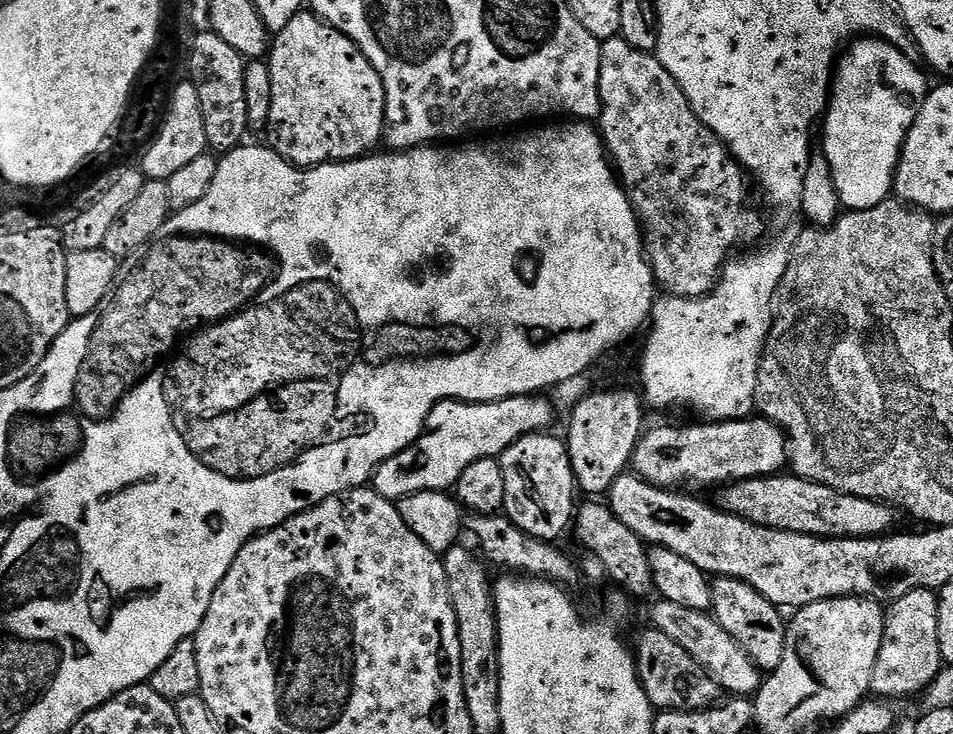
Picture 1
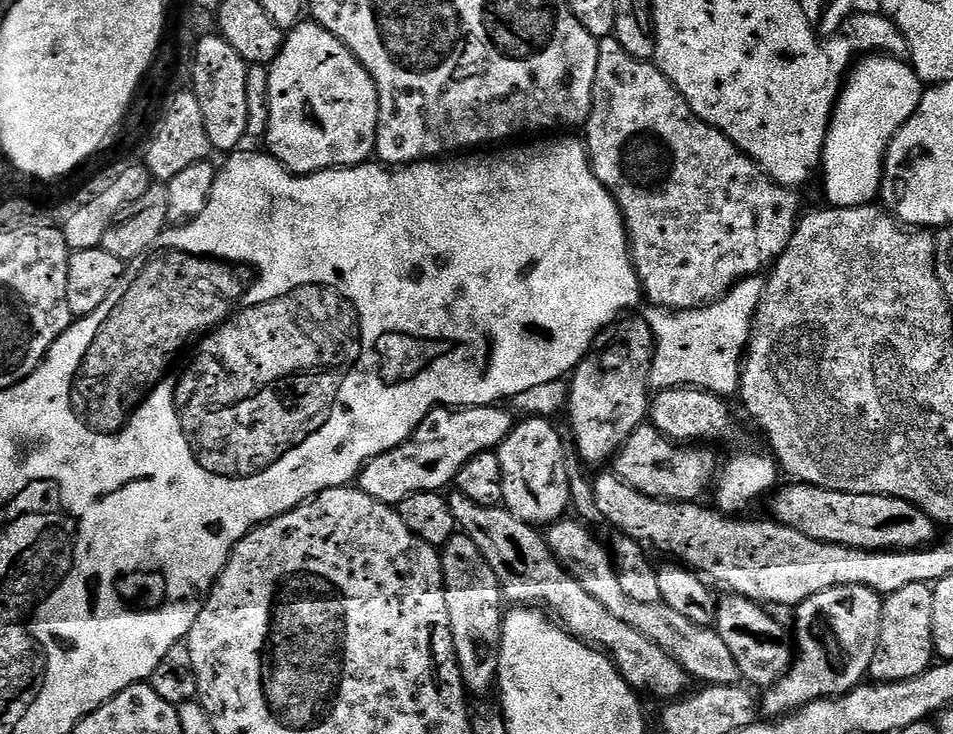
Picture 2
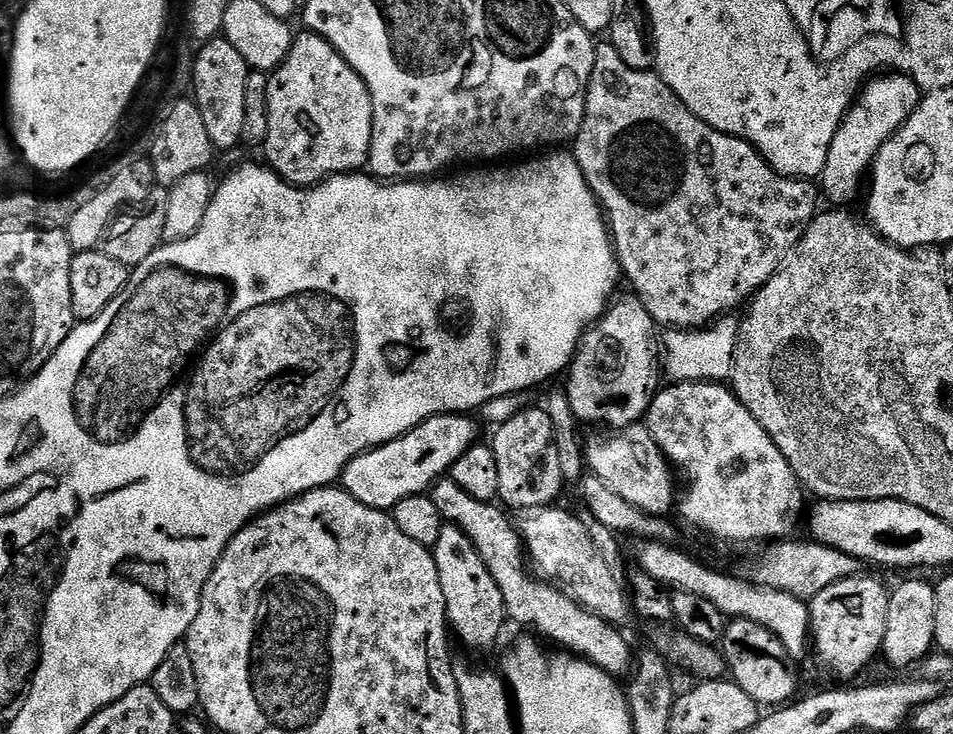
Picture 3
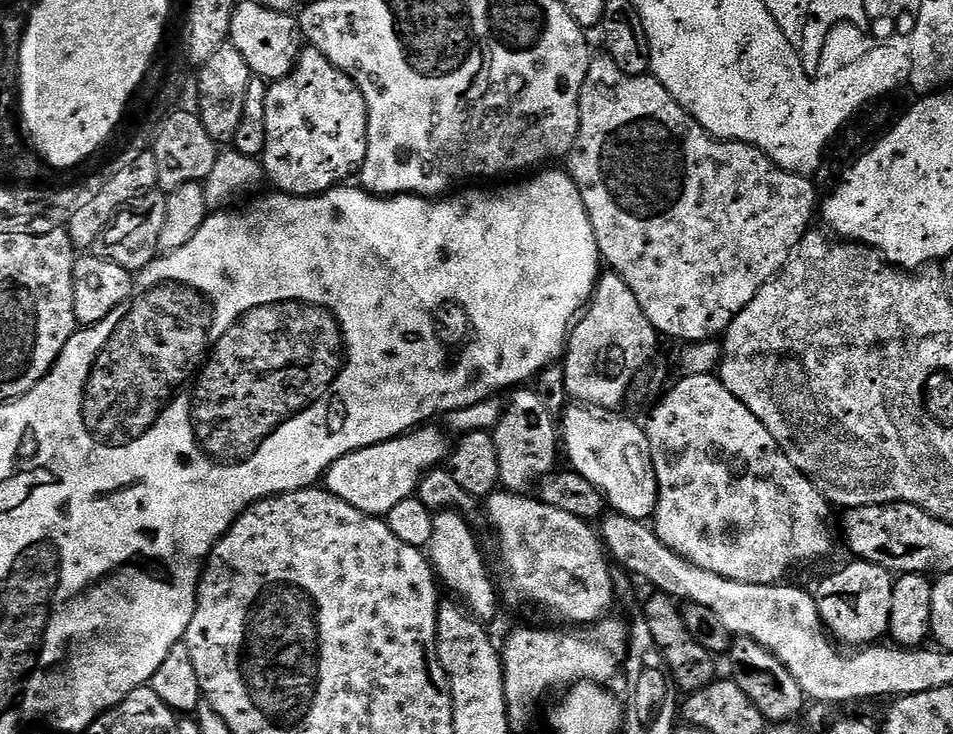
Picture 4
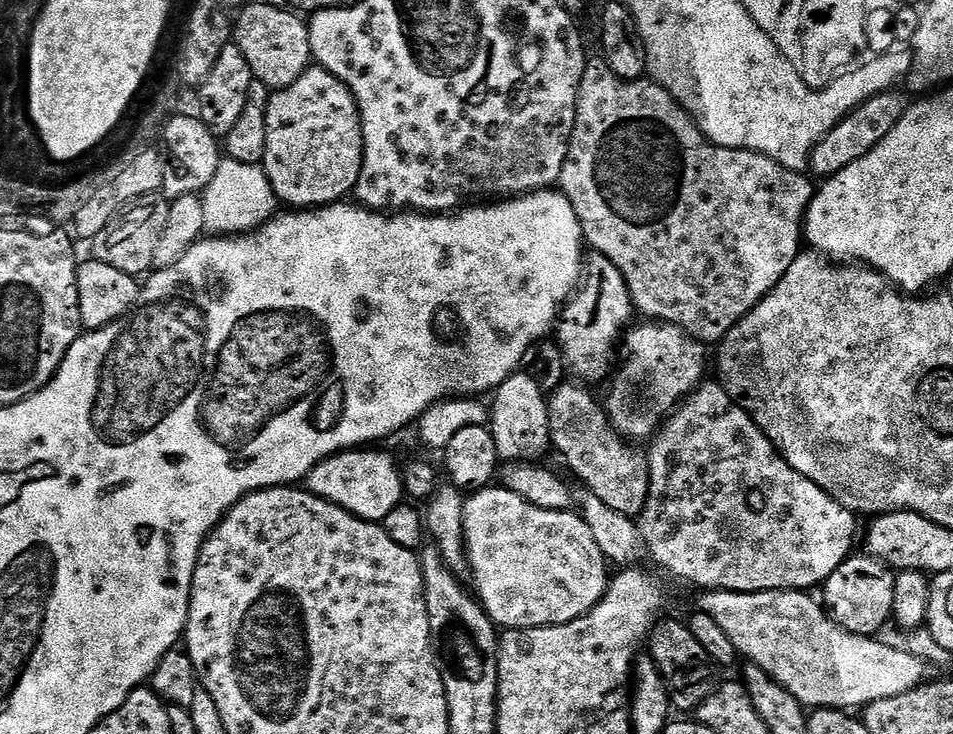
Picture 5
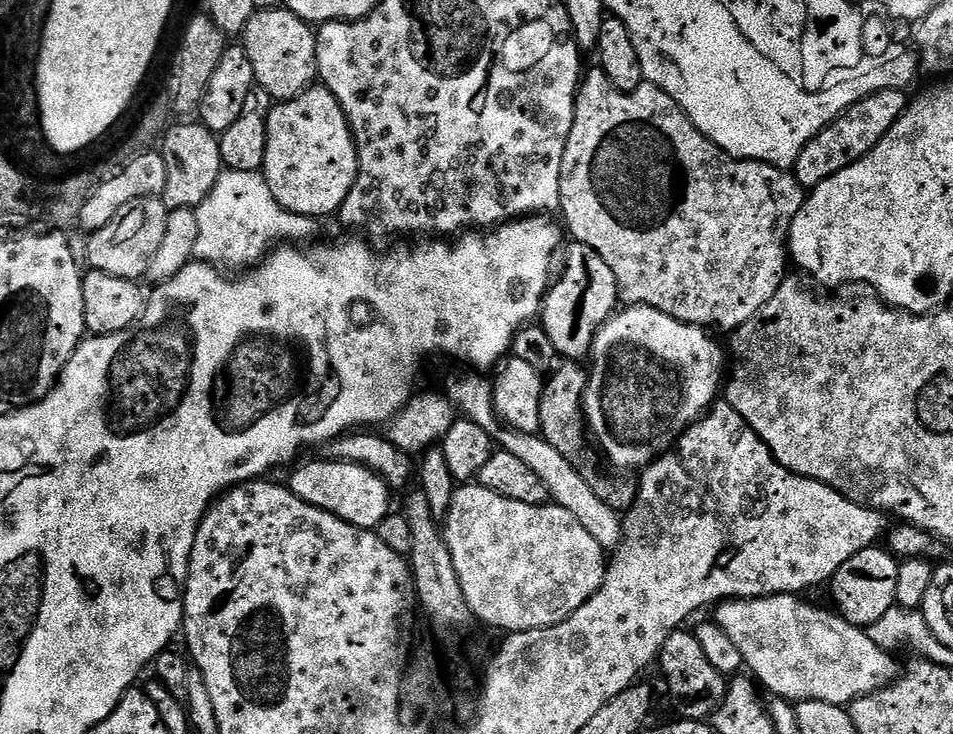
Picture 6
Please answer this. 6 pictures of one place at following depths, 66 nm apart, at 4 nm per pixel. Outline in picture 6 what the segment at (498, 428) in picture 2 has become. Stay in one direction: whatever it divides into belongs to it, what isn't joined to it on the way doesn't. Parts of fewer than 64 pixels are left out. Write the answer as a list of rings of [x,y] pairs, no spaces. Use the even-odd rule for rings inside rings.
[[[317,458],[309,464],[302,465],[301,468],[295,468],[291,469],[293,470],[290,481],[292,493],[310,506],[318,506],[324,512],[334,514],[359,528],[373,530],[380,525],[382,518],[390,515],[388,483],[365,464]]]

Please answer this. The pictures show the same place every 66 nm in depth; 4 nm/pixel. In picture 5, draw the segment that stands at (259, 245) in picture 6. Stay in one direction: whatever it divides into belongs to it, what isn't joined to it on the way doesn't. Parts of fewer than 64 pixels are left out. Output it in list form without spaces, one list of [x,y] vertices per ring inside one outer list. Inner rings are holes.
[[[224,158],[221,159],[218,170],[214,170],[210,186],[203,190],[202,211],[205,233],[213,237],[234,236],[250,232],[272,219],[277,215],[278,201],[261,165]]]

